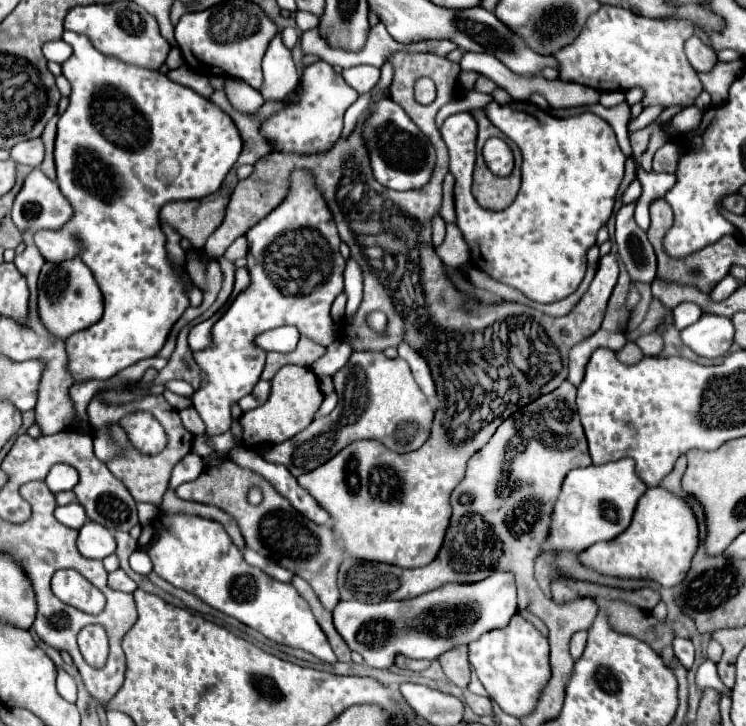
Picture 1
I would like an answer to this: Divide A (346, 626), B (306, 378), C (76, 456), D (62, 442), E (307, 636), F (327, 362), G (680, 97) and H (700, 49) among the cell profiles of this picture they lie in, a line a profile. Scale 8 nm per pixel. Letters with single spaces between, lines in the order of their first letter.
A
B
C D
E
F
G
H

